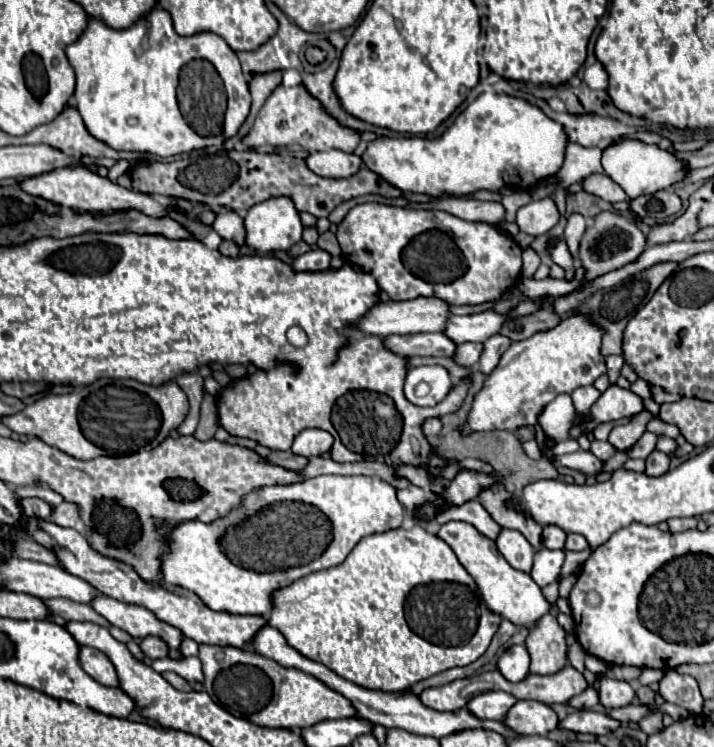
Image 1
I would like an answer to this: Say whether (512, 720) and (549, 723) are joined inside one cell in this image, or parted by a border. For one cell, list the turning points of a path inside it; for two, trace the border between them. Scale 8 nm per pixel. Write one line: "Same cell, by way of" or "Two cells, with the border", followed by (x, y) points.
Same cell, by way of (513, 721), (545, 712)

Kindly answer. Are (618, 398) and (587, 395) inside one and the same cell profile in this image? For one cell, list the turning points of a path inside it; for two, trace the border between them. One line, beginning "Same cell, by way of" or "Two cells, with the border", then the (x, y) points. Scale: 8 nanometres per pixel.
Two cells, with the border (576, 413), (586, 415), (589, 412), (591, 405), (593, 405), (593, 403), (595, 403), (595, 401), (597, 401), (599, 397), (601, 397), (602, 392)

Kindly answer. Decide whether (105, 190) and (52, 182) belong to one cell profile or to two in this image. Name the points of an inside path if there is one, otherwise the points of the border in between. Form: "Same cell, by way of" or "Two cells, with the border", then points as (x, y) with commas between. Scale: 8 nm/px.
Same cell, by way of (75, 177)

